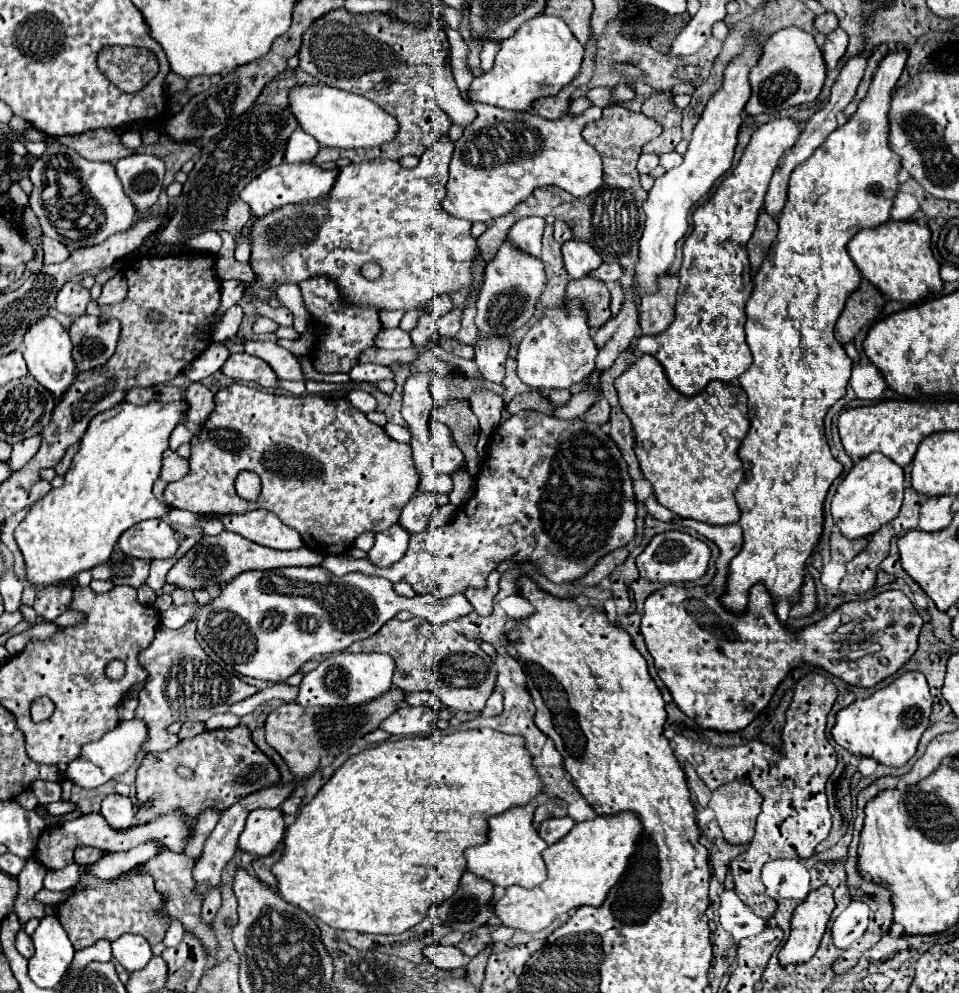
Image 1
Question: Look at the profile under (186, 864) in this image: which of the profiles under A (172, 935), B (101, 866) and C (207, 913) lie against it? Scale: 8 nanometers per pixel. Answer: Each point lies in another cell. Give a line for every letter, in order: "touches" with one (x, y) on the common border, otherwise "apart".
A: touches (177, 919)
B: touches (148, 858)
C: touches (200, 914)

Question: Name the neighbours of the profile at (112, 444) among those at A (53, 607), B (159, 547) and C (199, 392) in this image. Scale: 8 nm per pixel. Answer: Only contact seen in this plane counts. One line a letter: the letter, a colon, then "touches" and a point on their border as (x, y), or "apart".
A: touches (51, 585)
B: touches (135, 526)
C: touches (187, 409)

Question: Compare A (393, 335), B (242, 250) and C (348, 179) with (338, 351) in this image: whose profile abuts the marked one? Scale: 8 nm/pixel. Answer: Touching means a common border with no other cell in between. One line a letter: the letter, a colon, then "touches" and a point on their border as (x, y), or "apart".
A: touches (377, 335)
B: apart
C: touches (337, 292)

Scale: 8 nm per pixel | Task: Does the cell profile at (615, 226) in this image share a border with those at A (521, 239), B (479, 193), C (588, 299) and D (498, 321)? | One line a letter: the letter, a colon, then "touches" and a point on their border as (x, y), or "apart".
A: touches (523, 217)
B: touches (561, 187)
C: apart
D: touches (491, 259)

